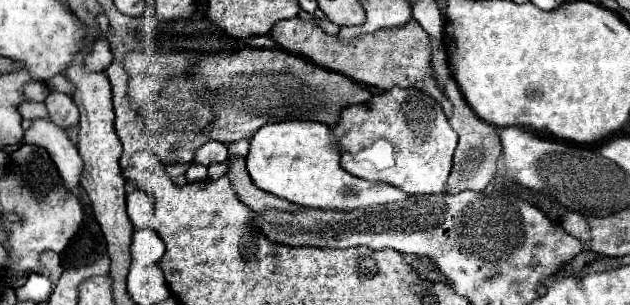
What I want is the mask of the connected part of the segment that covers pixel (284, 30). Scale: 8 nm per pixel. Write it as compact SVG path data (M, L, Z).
M295 17L280 20L274 25L274 32L270 36L288 52L302 54L310 60L314 60L318 66L324 66L328 70L340 72L360 84L374 86L378 90L390 90L394 86L406 88L416 86L420 80L426 80L422 90L426 90L432 98L436 98L442 106L448 106L446 96L432 80L432 68L430 68L430 42L428 34L422 30L422 26L416 20L406 22L404 26L396 28L382 28L374 34L364 34L360 38L354 38L350 42L338 40L338 36L324 34L314 20L303 20Z

